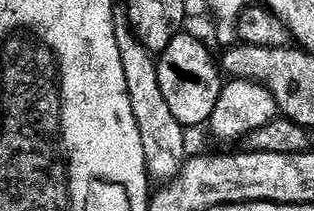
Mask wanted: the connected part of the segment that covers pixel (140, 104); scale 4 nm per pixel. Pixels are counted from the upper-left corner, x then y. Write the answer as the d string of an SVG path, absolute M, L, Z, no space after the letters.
M118 22L115 37L119 41L119 53L123 57L123 73L127 73L131 109L135 113L135 121L139 125L139 133L143 137L145 166L154 180L173 181L185 168L186 128L182 127L179 121L175 121L175 117L167 105L167 97L163 97L163 89L159 89L157 59L154 52L150 51L138 38L132 22Z

